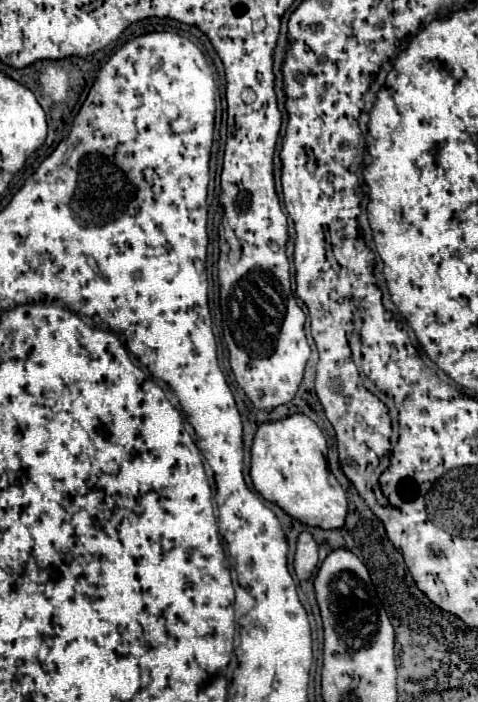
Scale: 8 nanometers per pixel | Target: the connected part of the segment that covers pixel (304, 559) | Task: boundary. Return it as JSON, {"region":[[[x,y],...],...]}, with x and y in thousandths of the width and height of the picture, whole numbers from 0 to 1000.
{"region":[[[632,758],[623,766],[623,781],[615,792],[615,815],[623,826],[644,826],[665,806],[665,778],[653,766],[653,761]]]}

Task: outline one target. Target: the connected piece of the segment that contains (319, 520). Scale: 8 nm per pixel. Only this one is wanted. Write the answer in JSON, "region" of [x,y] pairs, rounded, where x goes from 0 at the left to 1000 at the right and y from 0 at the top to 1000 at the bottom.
{"region":[[[611,590],[582,601],[548,604],[531,621],[523,681],[531,695],[603,735],[640,749],[699,755],[720,749],[724,704],[682,664],[682,627],[674,613],[636,590]]]}

